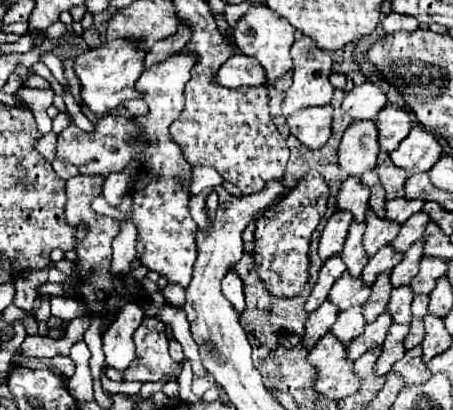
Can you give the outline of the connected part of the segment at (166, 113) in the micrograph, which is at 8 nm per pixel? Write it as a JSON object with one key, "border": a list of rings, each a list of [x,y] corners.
{"border":[[[177,52],[141,74],[135,86],[143,94],[149,114],[133,118],[115,114],[103,116],[95,124],[93,132],[83,132],[71,124],[57,138],[57,158],[75,164],[79,174],[107,176],[111,172],[123,172],[131,160],[137,160],[145,174],[157,178],[143,190],[132,192],[133,224],[139,232],[137,258],[149,270],[155,270],[161,276],[167,276],[169,282],[179,282],[183,286],[189,284],[193,262],[197,258],[197,224],[189,214],[189,178],[193,168],[185,160],[181,146],[169,138],[169,126],[183,110],[183,88],[193,64],[195,58],[191,54]]]}

